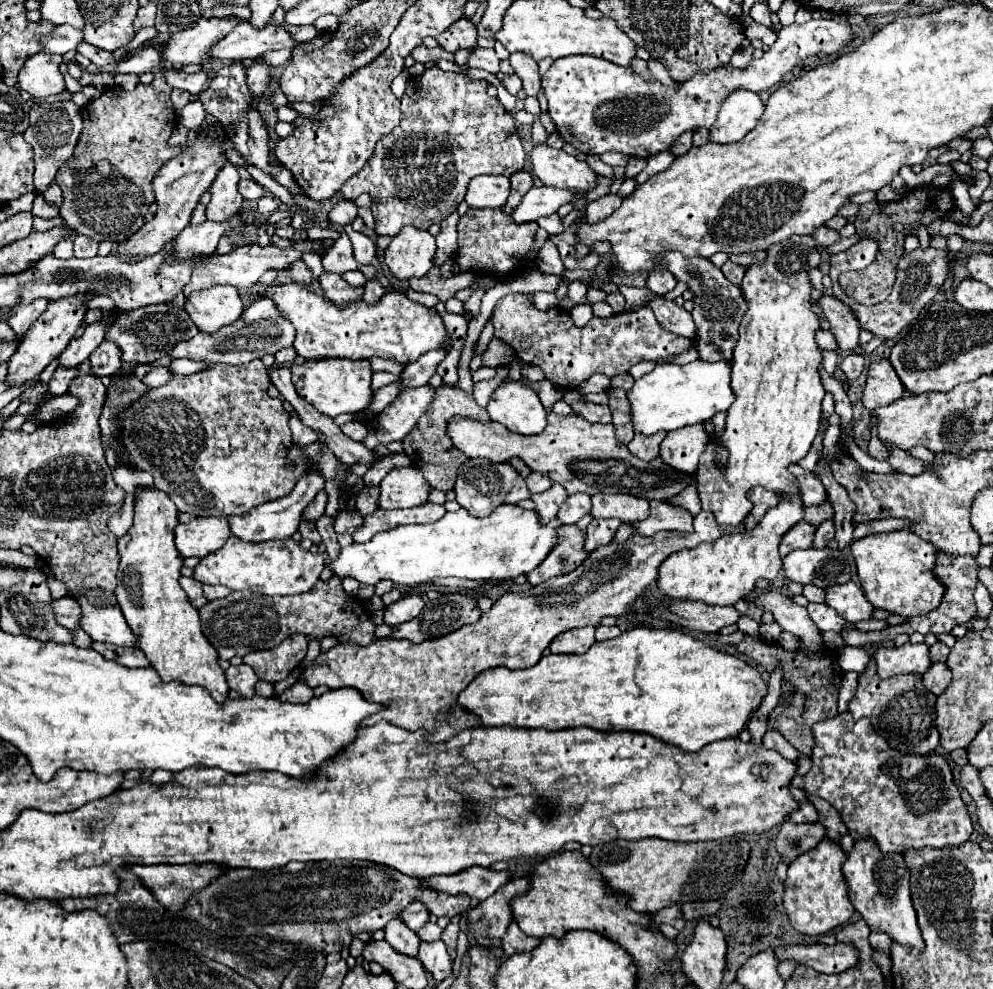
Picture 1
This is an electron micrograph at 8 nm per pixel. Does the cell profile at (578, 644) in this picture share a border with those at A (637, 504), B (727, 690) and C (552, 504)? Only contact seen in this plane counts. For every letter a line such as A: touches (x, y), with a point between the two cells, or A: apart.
A: apart
B: touches (575, 653)
C: apart

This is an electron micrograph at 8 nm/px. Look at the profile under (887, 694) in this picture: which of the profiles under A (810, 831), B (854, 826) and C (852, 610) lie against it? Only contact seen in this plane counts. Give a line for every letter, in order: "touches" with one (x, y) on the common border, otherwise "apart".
A: apart
B: touches (886, 740)
C: apart

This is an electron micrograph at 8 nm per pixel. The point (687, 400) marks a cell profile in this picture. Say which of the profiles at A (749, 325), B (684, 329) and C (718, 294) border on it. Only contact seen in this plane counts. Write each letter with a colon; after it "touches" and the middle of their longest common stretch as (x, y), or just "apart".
A: touches (731, 388)
B: apart
C: touches (713, 361)

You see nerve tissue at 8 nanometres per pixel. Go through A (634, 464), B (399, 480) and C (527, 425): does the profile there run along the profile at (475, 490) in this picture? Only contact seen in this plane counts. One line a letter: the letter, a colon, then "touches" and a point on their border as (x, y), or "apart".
A: touches (488, 459)
B: apart
C: apart

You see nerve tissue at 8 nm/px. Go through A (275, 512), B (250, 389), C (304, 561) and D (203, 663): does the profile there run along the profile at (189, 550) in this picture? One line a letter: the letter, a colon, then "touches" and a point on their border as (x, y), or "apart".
A: touches (228, 526)
B: touches (210, 516)
C: touches (217, 549)
D: touches (174, 541)

